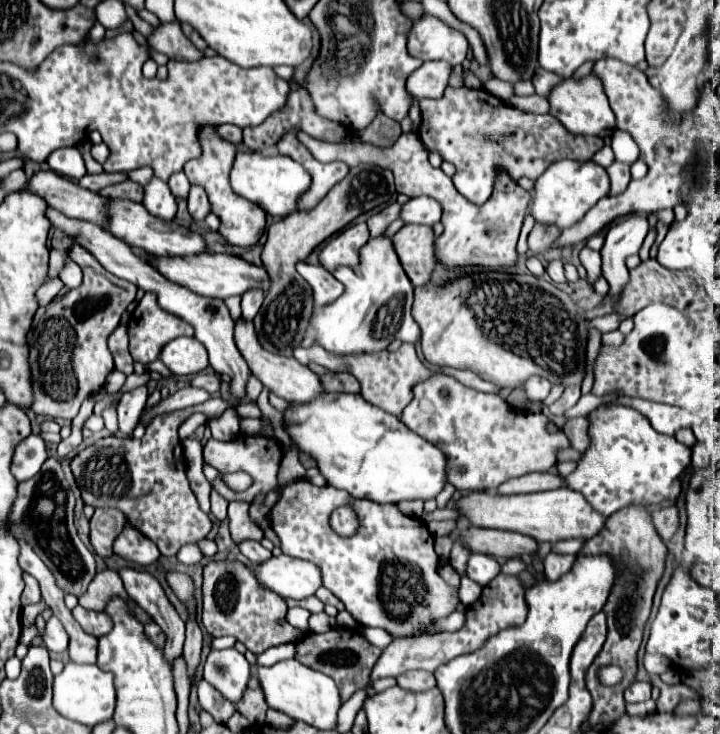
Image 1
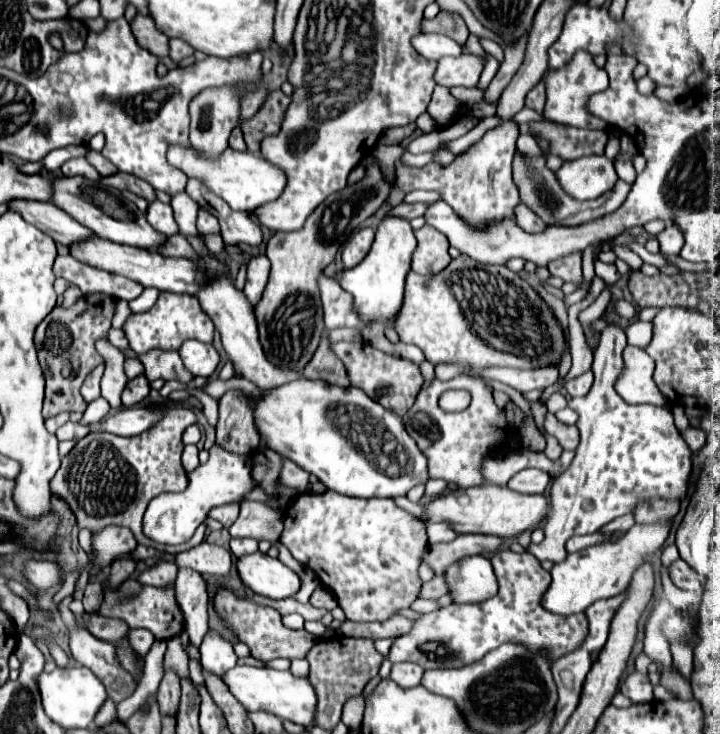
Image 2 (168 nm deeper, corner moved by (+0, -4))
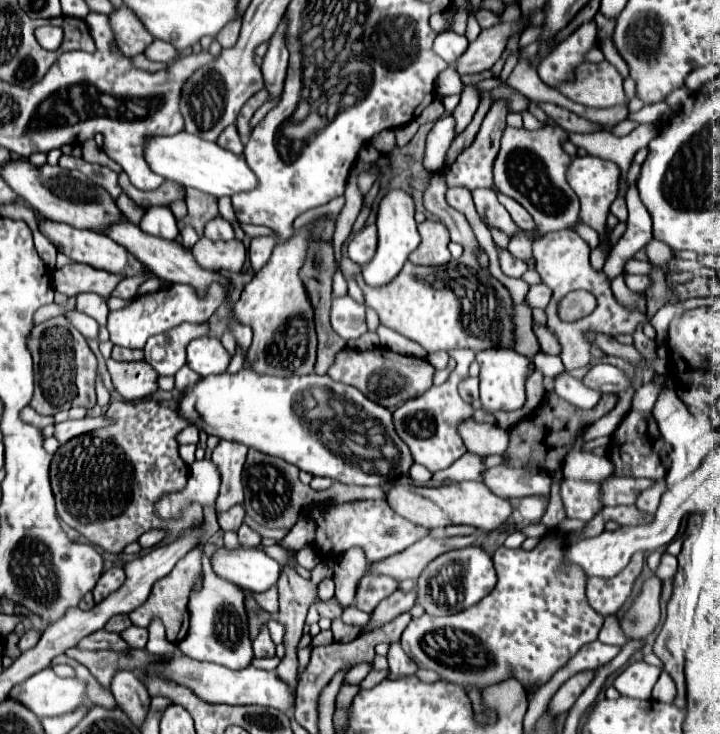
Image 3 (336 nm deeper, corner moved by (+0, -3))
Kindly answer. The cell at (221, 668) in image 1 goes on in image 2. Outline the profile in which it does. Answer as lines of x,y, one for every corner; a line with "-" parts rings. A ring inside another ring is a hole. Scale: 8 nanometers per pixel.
213,630
205,634
199,652
201,652
201,666
219,678
223,678
233,666
237,666
237,654
233,652
233,644
223,640

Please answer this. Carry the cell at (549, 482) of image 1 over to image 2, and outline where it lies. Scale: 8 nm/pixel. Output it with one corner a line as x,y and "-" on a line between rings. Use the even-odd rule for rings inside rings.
527,468
527,470
521,470
517,472
509,482
507,486
511,490
517,490
517,492
525,492
525,494
543,494
549,486
551,478
549,474
541,472
541,470
535,470
535,468

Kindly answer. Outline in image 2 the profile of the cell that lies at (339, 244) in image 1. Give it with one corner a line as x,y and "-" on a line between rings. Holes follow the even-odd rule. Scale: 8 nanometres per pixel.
359,228
349,236
349,240
343,244
343,250
341,250
341,260
345,268
353,268
365,258
365,254
371,248
373,236
375,232
371,228

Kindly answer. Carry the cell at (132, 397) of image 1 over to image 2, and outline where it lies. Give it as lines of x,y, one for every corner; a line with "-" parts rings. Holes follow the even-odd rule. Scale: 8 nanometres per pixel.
137,376
137,378
129,380
127,388
123,390
121,400
123,400
125,408
131,408
131,406
141,404
147,396
149,396
149,382
143,376

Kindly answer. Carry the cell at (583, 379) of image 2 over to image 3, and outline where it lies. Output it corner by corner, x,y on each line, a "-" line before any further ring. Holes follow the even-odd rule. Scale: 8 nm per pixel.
609,363
595,365
587,373
583,383
599,393
621,393
621,391
629,389
629,379
625,377
625,373

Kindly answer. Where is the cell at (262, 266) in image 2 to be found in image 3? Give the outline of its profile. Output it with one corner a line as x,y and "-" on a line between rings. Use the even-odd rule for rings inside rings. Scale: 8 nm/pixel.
253,237
251,247
249,247
249,259
255,271
259,271
269,261
275,245
277,245
275,237

